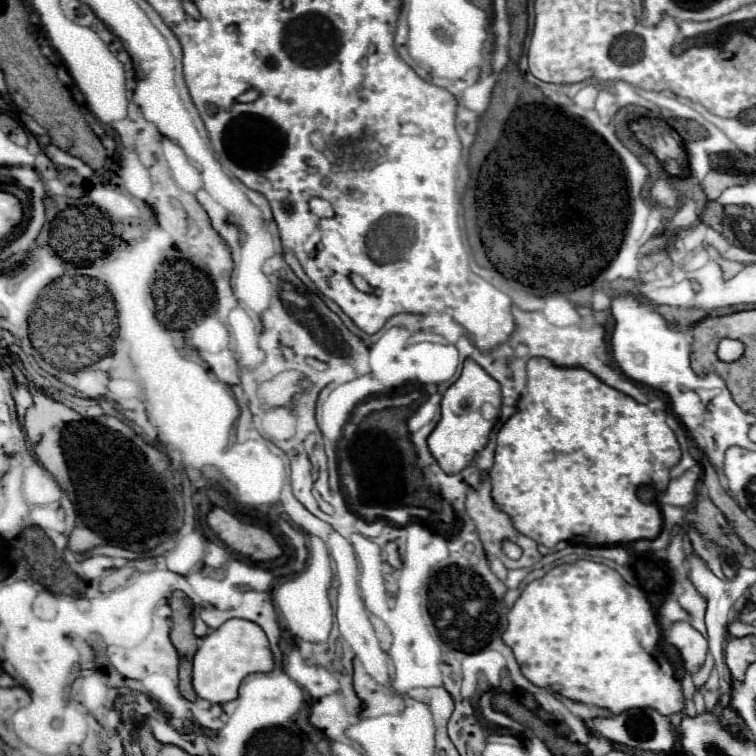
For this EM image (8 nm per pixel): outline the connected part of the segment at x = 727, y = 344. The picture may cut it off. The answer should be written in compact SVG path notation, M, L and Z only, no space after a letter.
M723 338L723 340L719 340L717 352L715 352L715 354L717 354L717 358L719 358L721 362L731 364L731 362L739 360L739 358L743 356L743 352L745 352L745 346L743 346L741 340L735 340L735 338Z

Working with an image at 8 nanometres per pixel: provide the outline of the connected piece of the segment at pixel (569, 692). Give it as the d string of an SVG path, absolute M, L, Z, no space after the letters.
M577 560L573 564L561 564L561 566L555 566L551 568L543 578L539 580L533 580L531 584L525 586L525 590L521 592L521 596L517 598L515 606L509 610L509 626L503 634L503 642L513 650L519 666L521 666L521 674L533 682L535 686L541 686L541 688L551 688L555 694L563 696L563 698L569 698L573 702L581 702L581 704L593 704L593 706L599 706L599 708L607 708L611 714L623 714L627 710L633 710L633 708L653 708L657 710L659 714L663 716L673 716L673 714L679 714L685 710L685 698L683 698L683 686L681 686L681 680L675 678L673 674L673 664L663 656L659 654L659 628L657 628L657 620L655 620L655 614L653 614L653 608L645 596L645 592L637 586L631 586L627 584L619 572L615 572L613 568L601 564L601 562L593 562L593 560Z

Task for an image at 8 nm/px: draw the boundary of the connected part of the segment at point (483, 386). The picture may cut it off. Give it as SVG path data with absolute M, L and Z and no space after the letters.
M465 360L461 378L443 394L441 420L427 440L431 454L447 474L463 470L475 458L475 454L487 444L487 434L491 432L493 424L481 416L483 404L501 408L499 382L495 382L475 360Z

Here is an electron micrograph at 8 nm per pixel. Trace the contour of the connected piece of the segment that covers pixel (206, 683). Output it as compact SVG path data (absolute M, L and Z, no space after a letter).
M231 618L203 638L193 658L193 688L197 696L211 704L225 704L237 698L239 684L245 676L253 672L271 672L273 666L273 654L263 628L251 620Z

